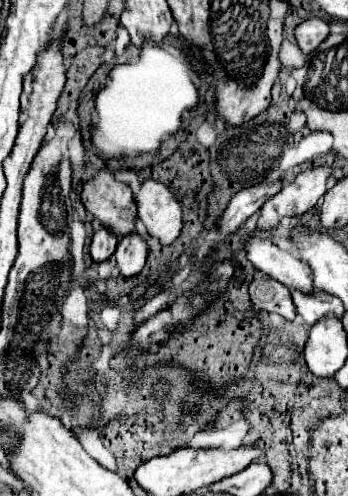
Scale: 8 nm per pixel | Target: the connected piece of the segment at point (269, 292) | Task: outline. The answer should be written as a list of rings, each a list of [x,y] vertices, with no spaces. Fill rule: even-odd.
[[[255,277],[249,285],[249,295],[253,307],[259,311],[271,311],[289,321],[293,321],[297,315],[289,289],[275,283],[271,277]]]

